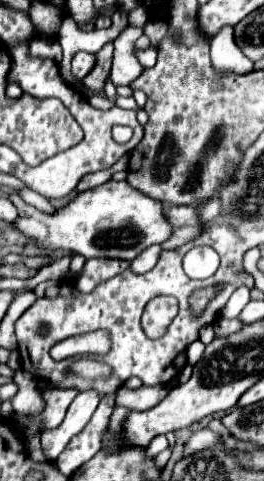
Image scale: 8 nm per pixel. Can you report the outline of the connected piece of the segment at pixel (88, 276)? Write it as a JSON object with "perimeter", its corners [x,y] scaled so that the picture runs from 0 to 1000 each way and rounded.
{"perimeter":[[[345,536],[322,545],[299,578],[292,578],[292,599],[307,607],[345,607],[367,590],[383,590],[405,578],[428,578],[436,570],[458,570],[496,553],[489,541],[451,541],[451,536]]]}

